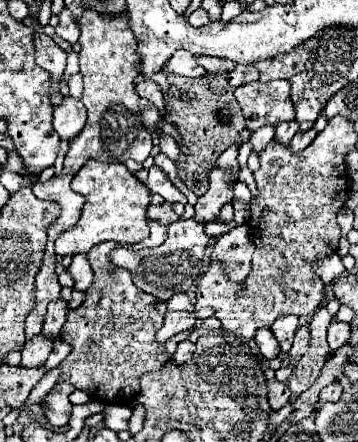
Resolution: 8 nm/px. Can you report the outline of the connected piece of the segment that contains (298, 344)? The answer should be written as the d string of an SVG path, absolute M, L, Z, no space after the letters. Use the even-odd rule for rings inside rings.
M308 325L298 327L296 337L294 337L294 343L292 343L292 349L290 349L290 353L288 353L288 357L290 357L290 365L292 365L292 367L296 367L296 365L298 365L298 361L300 361L300 357L306 353L308 339L310 339Z

